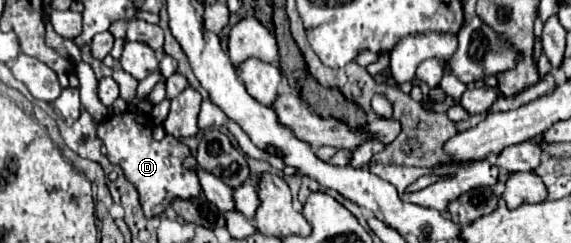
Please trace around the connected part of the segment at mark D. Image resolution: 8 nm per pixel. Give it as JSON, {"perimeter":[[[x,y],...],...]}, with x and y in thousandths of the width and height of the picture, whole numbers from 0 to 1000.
{"perimeter":[[[245,461],[196,469],[172,519],[172,568],[189,617],[189,658],[217,700],[224,749],[231,749],[245,798],[252,881],[259,897],[280,889],[308,815],[336,823],[354,798],[347,716],[319,675],[333,642],[333,609],[305,560],[287,560],[280,584],[266,568],[266,486]]]}

